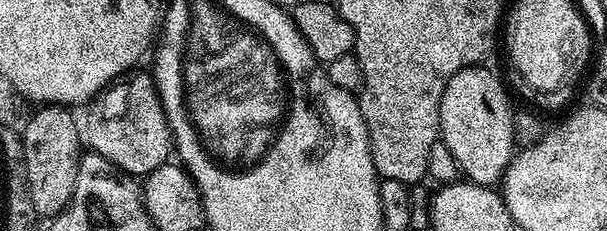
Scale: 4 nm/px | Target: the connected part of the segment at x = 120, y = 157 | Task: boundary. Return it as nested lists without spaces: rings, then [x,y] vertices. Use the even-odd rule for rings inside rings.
[[[137,68],[122,74],[88,103],[86,110],[89,111],[85,114],[85,122],[83,118],[84,145],[94,154],[120,163],[124,175],[144,176],[170,161],[173,133],[165,119],[152,73],[145,71],[144,74]]]

